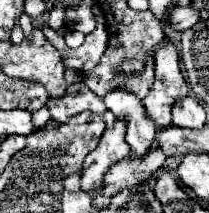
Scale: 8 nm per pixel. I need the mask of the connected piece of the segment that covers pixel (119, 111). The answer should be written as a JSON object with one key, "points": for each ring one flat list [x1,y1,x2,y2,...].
{"points":[[112,89,106,93,106,107,116,117,126,121,126,141,132,147,132,157,142,157,148,153,150,145,156,141,156,123,148,119,144,105,128,89]]}

